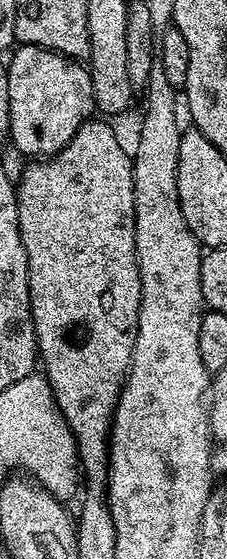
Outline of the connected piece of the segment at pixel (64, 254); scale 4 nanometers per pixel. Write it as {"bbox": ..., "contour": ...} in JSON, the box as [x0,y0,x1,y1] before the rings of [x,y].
{"bbox":[16,117,140,467],"contour":[[[94,117],[87,121],[64,145],[64,149],[58,154],[43,158],[41,161],[30,161],[22,171],[22,176],[17,176],[16,190],[18,192],[18,224],[20,225],[20,237],[24,241],[24,249],[28,253],[28,285],[30,286],[30,312],[34,318],[34,332],[38,342],[38,358],[44,368],[46,379],[50,382],[50,388],[54,391],[54,402],[58,405],[58,412],[64,417],[64,421],[70,426],[70,432],[74,435],[76,449],[78,450],[78,465],[90,467],[92,463],[110,463],[110,432],[108,419],[114,419],[114,415],[108,415],[108,399],[119,399],[122,396],[122,386],[126,384],[126,374],[130,372],[132,361],[132,349],[136,345],[136,329],[140,321],[140,269],[136,261],[136,233],[134,232],[134,160],[129,150],[122,148],[118,135],[101,118]]]}

